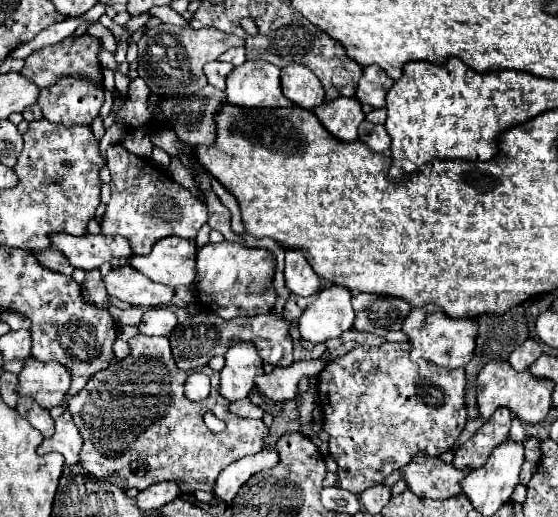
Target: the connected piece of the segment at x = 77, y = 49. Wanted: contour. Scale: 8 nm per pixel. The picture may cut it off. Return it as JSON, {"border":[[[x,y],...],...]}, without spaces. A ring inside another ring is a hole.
{"border":[[[84,33],[84,35],[74,35],[74,37],[68,37],[64,39],[62,43],[58,45],[50,45],[50,47],[42,47],[34,53],[30,53],[26,59],[24,59],[24,67],[22,67],[22,75],[26,79],[30,79],[34,85],[38,85],[40,89],[44,87],[50,87],[56,83],[56,79],[60,77],[74,77],[74,79],[90,79],[94,81],[96,85],[100,85],[102,89],[105,89],[104,85],[104,67],[100,65],[100,59],[98,59],[99,48],[103,43],[100,39]]]}

